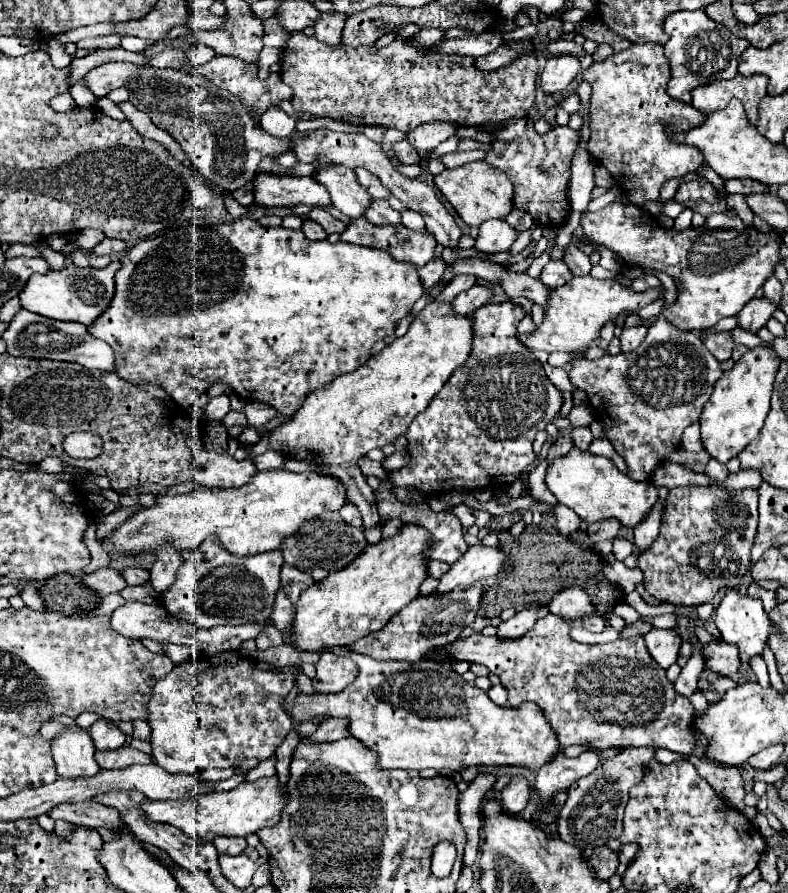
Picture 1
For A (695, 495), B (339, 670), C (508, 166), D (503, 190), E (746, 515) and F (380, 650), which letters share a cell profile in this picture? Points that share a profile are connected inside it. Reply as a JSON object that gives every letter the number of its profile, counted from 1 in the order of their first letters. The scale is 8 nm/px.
{"A":1,"B":2,"C":3,"D":4,"E":1,"F":5}

